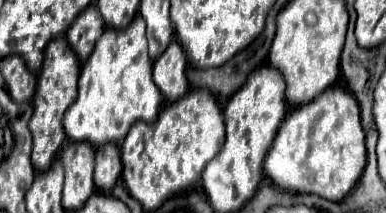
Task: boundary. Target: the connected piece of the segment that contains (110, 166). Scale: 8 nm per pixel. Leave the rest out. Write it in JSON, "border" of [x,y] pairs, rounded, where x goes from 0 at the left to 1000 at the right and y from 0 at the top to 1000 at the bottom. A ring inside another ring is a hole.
{"border":[[[282,671],[251,700],[251,737],[246,737],[246,878],[256,906],[282,906],[288,878],[298,878],[298,859],[313,831],[313,728],[303,681]]]}

